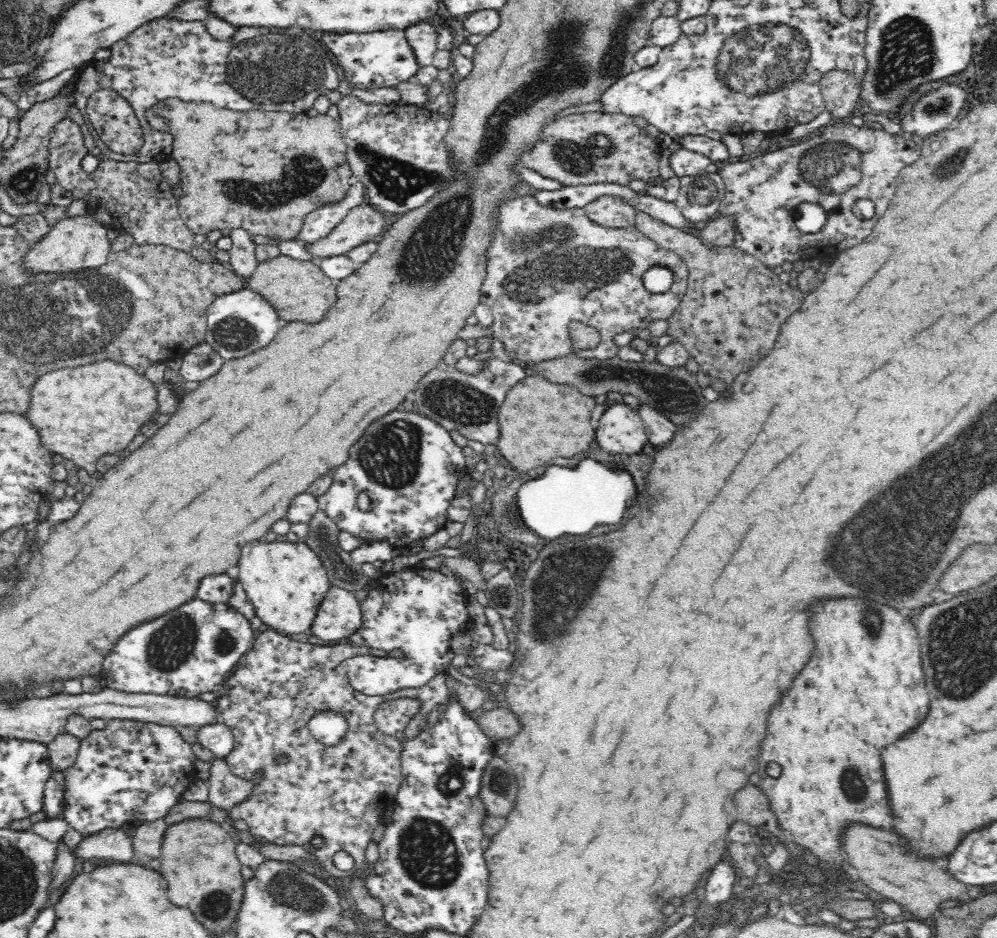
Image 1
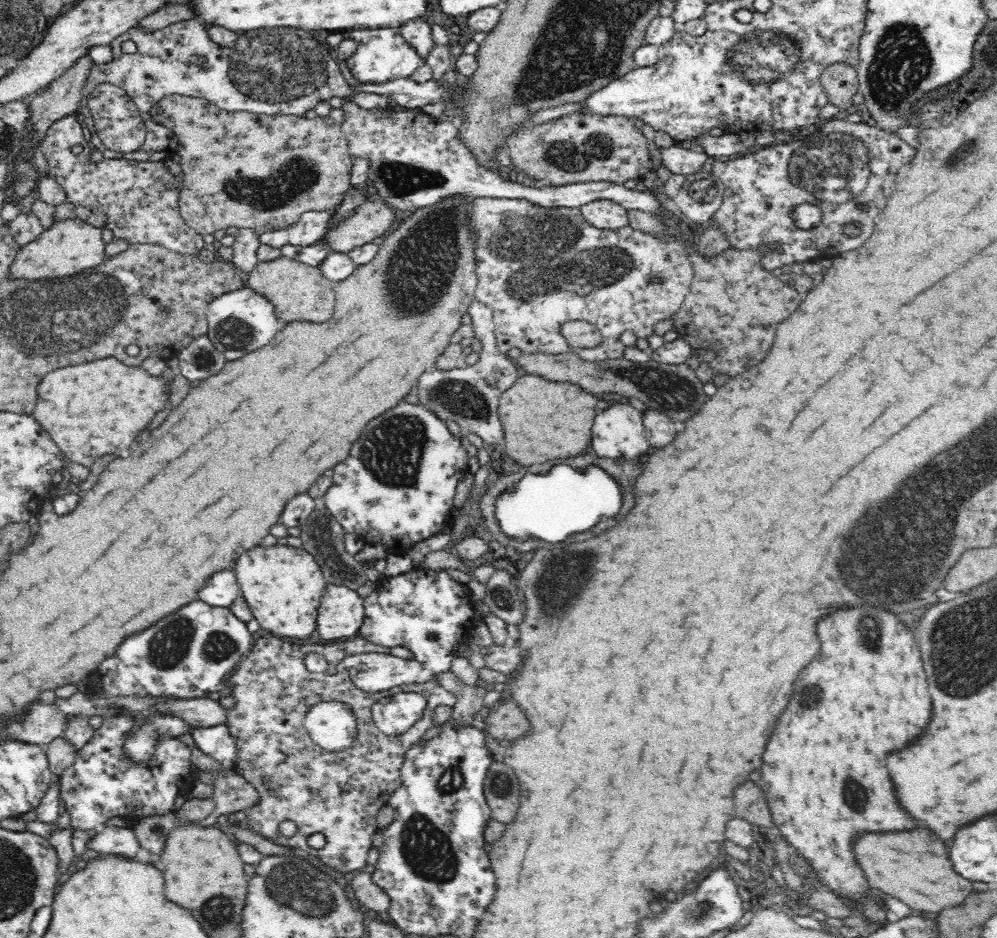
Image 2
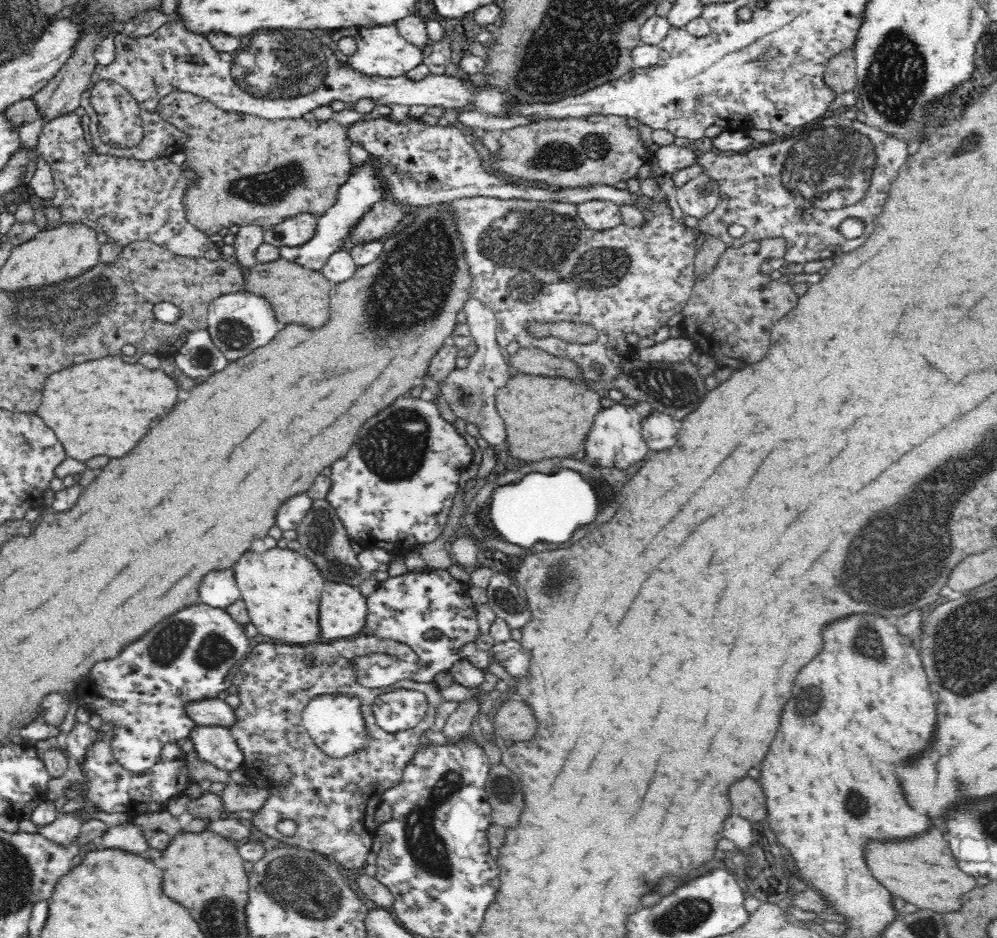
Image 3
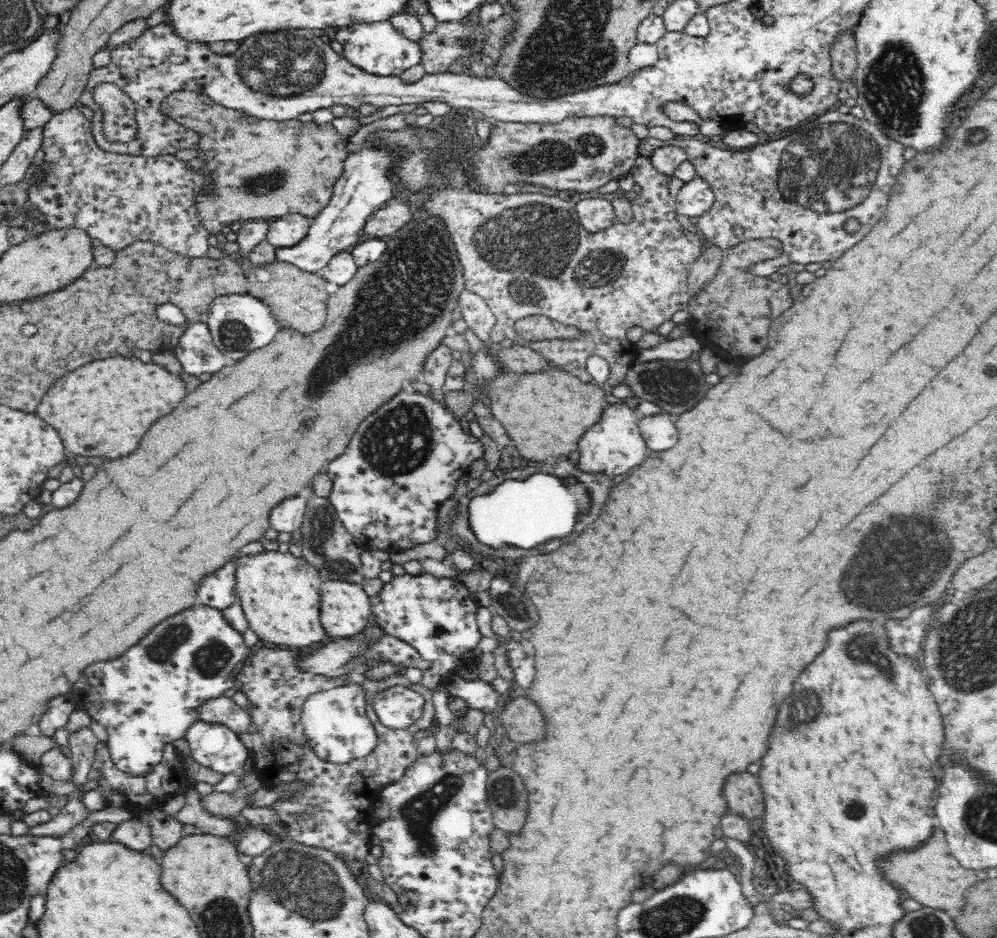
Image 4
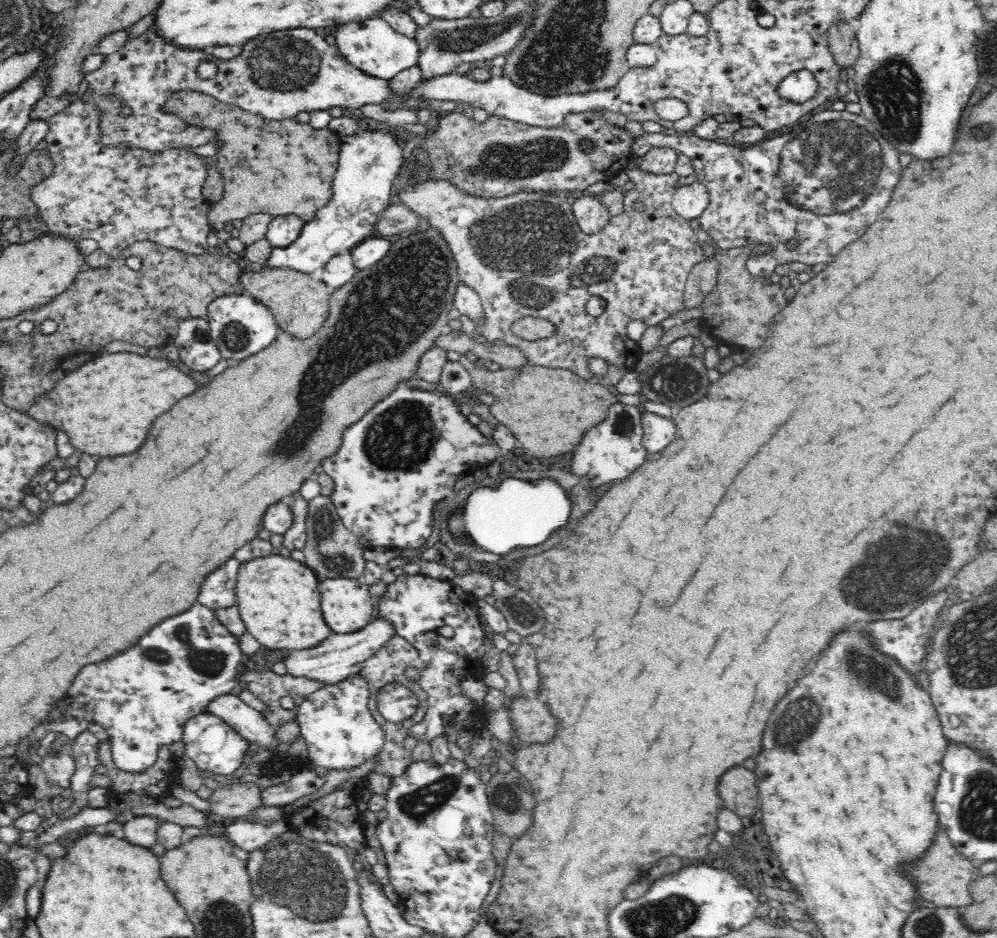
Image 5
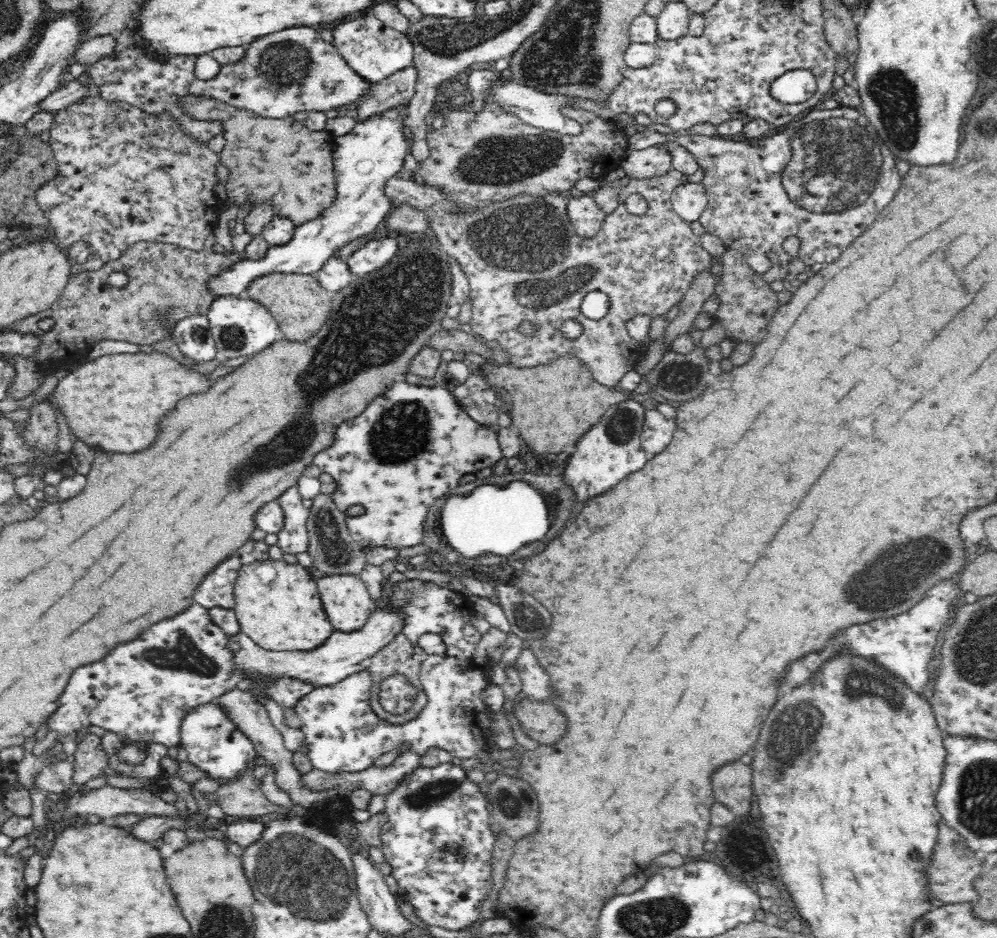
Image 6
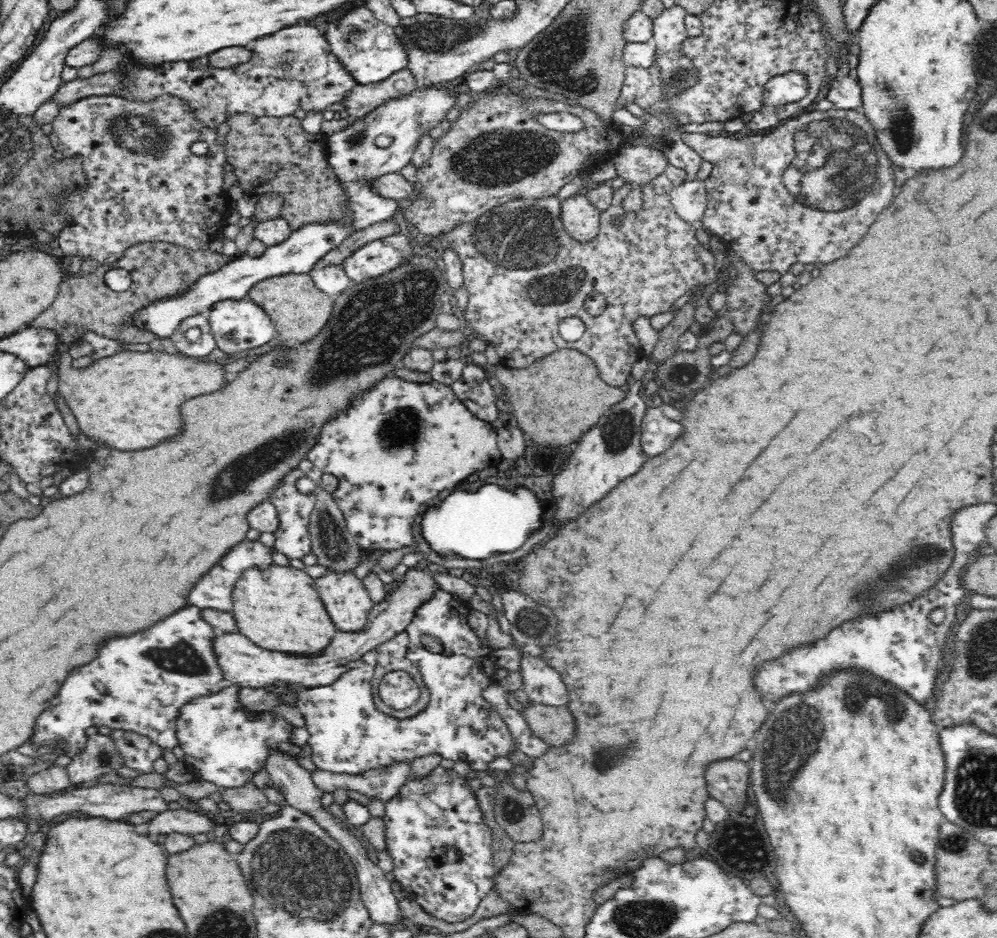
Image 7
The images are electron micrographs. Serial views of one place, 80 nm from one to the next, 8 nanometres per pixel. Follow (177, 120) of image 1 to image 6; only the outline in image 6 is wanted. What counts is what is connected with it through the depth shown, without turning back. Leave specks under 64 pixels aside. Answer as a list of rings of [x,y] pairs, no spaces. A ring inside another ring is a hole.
[[[184,96],[180,104],[192,118],[217,120],[222,123],[224,137],[227,139],[221,154],[222,163],[230,171],[226,183],[227,194],[228,199],[232,198],[236,206],[257,205],[268,201],[275,205],[278,216],[289,218],[293,226],[299,227],[321,216],[322,212],[327,211],[336,202],[337,185],[332,162],[333,138],[325,130],[310,131],[293,116],[278,119],[262,118],[256,113],[232,108],[223,102],[204,96],[200,98]]]

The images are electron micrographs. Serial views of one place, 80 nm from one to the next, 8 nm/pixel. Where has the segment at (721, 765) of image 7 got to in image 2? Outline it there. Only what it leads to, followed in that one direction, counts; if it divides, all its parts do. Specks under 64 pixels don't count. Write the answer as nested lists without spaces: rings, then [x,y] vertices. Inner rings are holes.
[[[746,780],[744,784],[734,788],[734,810],[750,824],[772,826],[766,802],[762,790],[752,780]]]

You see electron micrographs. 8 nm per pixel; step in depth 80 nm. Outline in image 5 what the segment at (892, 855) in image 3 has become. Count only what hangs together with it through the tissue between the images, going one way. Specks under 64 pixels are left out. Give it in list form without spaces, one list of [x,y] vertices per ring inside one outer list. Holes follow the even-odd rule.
[[[942,826],[938,830],[934,846],[930,848],[928,856],[924,858],[924,864],[920,864],[920,868],[916,868],[916,876],[920,876],[922,898],[936,904],[936,906],[964,908],[972,904],[970,884],[981,876],[978,866],[974,866],[974,864],[978,864],[978,862],[970,862],[962,852],[958,852],[954,842],[946,834],[946,828]]]

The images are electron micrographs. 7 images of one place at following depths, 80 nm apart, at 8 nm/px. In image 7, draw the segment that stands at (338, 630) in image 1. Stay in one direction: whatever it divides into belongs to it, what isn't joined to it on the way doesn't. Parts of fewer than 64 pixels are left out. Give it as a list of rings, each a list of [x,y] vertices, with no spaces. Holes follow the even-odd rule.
[[[328,570],[323,576],[315,578],[315,586],[339,631],[360,632],[366,626],[369,610],[373,608],[375,602],[371,600],[362,580],[354,573],[350,570],[340,572]]]

